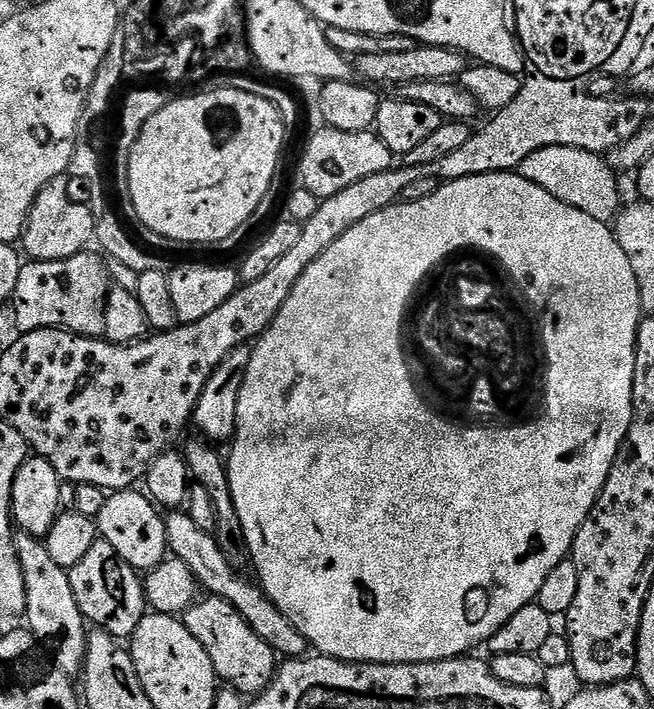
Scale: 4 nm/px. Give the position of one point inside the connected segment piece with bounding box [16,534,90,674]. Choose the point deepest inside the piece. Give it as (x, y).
(52, 610)

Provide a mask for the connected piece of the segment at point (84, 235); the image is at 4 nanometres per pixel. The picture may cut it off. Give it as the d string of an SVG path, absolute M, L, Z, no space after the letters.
M67 175L54 178L38 194L28 215L28 222L22 233L22 245L34 260L65 260L77 256L93 243L96 235L96 222L87 203L79 204L68 193L70 180Z

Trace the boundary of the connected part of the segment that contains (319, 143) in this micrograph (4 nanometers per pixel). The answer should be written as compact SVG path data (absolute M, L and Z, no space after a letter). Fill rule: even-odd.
M320 126L300 156L302 187L325 200L330 198L330 194L338 194L338 190L346 190L346 186L354 186L354 182L362 182L362 178L370 178L370 174L382 174L393 164L390 146L386 146L375 131L351 132Z

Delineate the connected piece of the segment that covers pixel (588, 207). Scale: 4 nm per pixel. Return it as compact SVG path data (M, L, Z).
M545 147L535 151L522 162L518 169L519 175L542 186L566 205L574 206L604 223L611 223L619 213L620 190L617 173L612 164L602 155L584 151L576 147Z

